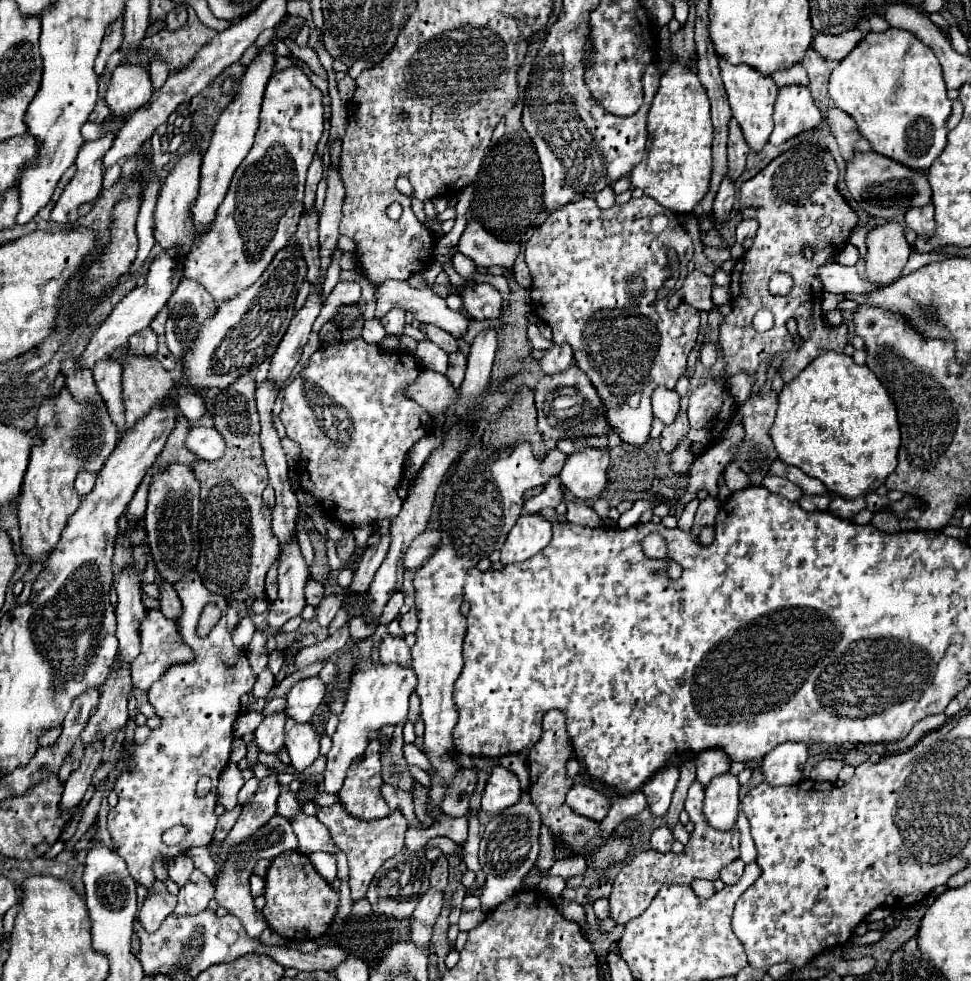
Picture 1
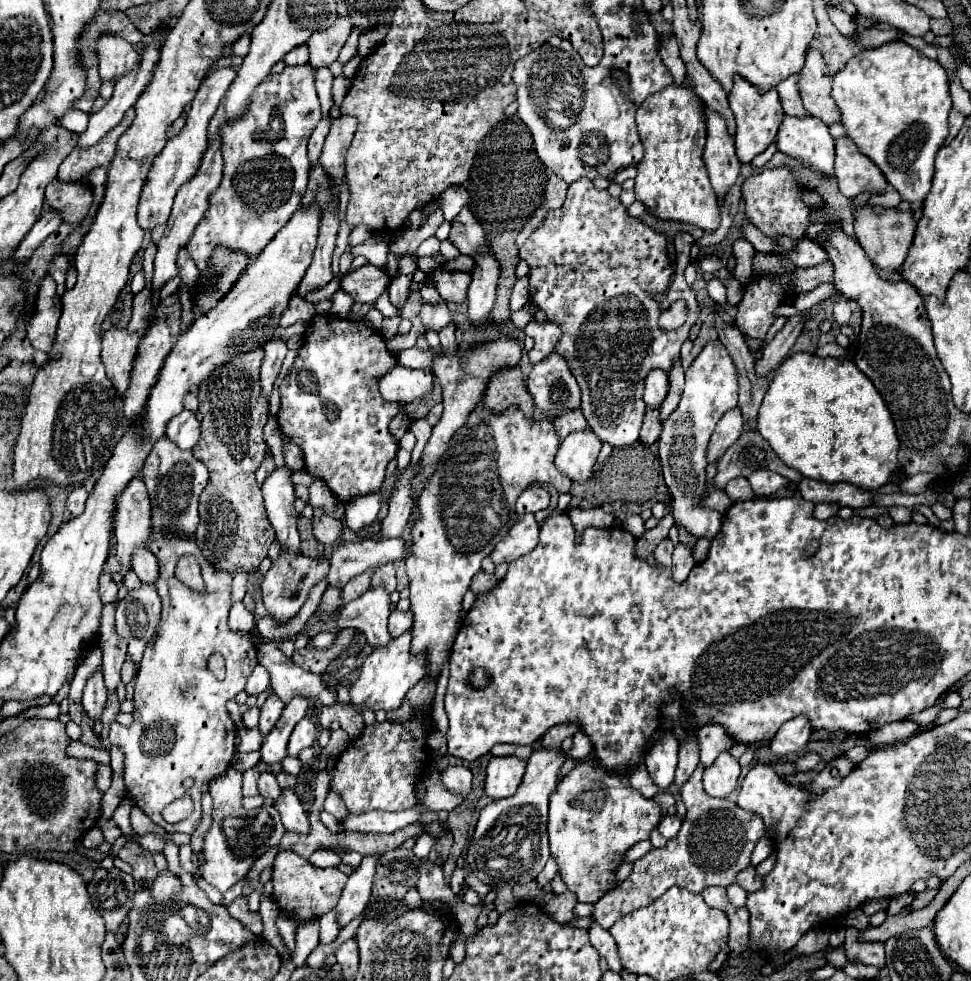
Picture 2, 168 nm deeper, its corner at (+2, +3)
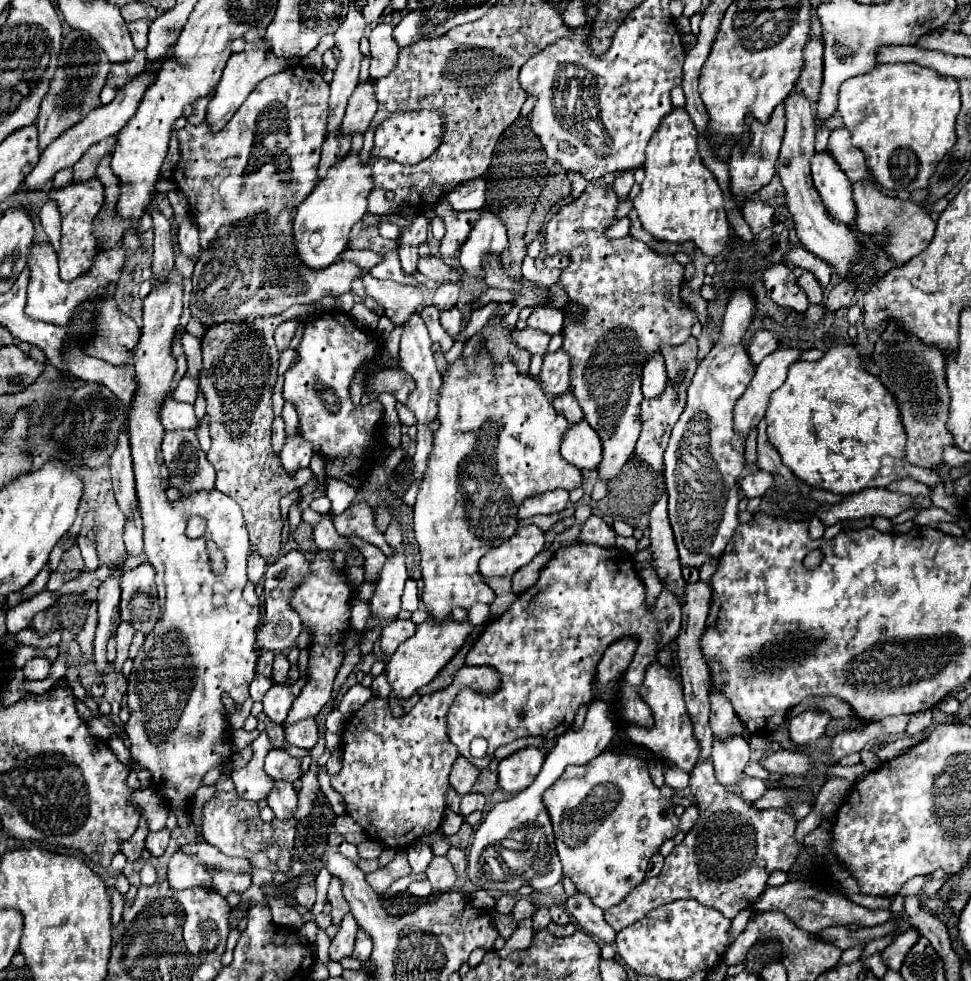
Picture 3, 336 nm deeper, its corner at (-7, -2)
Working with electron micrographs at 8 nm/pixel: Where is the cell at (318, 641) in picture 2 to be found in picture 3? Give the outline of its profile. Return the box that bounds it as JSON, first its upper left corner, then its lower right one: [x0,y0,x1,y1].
[263,679,305,725]

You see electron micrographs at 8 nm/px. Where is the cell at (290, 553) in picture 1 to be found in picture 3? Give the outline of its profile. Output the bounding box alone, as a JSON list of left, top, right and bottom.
[279,431,313,471]

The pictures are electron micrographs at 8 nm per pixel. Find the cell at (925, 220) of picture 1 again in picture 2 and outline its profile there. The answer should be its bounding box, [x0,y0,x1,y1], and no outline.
[832,40,952,210]

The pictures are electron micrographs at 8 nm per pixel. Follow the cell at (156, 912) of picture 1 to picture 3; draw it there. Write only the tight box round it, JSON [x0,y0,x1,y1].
[167,851,211,891]

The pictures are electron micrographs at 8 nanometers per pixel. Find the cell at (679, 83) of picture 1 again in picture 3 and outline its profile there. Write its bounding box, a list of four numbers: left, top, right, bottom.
[633,109,729,259]

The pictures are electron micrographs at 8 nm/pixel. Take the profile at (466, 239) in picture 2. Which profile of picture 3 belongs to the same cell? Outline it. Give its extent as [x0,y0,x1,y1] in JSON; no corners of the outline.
[421,199,481,257]

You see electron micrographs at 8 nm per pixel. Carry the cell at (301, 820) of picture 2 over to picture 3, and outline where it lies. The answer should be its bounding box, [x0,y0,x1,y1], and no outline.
[267,781,297,819]

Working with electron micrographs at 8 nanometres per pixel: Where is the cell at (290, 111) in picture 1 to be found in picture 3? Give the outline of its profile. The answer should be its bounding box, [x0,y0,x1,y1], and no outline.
[173,65,329,249]

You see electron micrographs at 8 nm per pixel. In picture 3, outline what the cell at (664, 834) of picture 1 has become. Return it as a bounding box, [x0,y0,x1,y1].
[681,803,699,833]

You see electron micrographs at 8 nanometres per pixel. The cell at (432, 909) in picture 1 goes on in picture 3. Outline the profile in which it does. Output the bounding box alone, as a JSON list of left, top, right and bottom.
[425,857,455,893]

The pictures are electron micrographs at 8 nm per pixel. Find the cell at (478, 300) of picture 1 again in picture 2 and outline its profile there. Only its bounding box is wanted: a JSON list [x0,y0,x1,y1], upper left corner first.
[432,270,472,304]

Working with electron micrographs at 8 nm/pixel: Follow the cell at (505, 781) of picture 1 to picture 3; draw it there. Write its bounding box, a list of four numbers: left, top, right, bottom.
[499,747,545,793]

